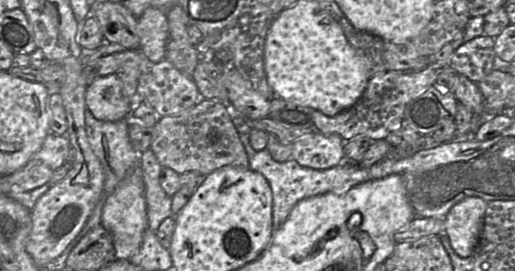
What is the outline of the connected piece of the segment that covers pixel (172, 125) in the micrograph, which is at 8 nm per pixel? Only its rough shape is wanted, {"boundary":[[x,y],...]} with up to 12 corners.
{"boundary":[[204,99],[153,126],[162,167],[248,169],[226,104]]}

